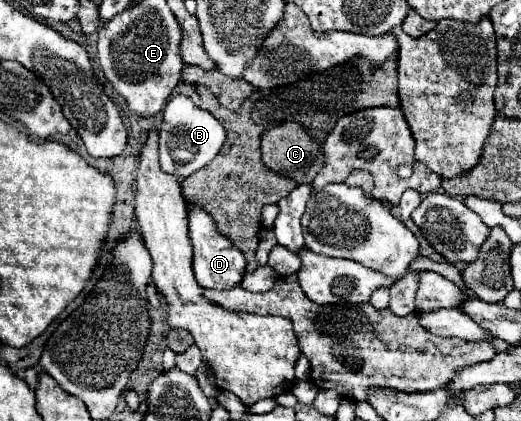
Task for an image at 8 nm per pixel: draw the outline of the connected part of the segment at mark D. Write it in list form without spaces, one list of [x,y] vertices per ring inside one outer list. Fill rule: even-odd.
[[[188,203],[186,211],[188,211],[188,237],[194,247],[194,275],[198,285],[204,289],[218,289],[218,291],[236,287],[246,273],[244,255],[222,233],[218,233],[216,223],[212,223],[212,217],[204,209],[198,209],[196,205]]]

